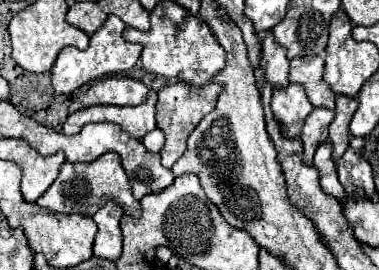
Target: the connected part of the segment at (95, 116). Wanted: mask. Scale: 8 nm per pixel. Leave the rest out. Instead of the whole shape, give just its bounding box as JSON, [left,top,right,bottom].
[61,90,157,140]

